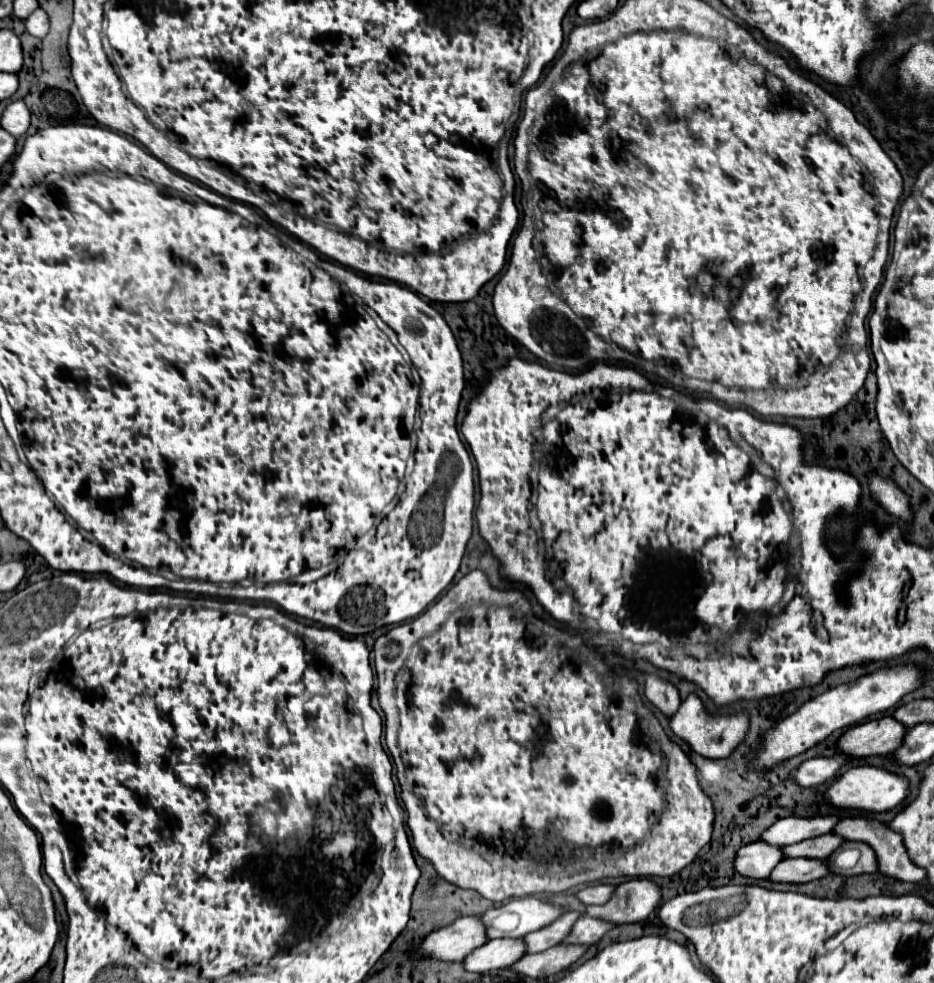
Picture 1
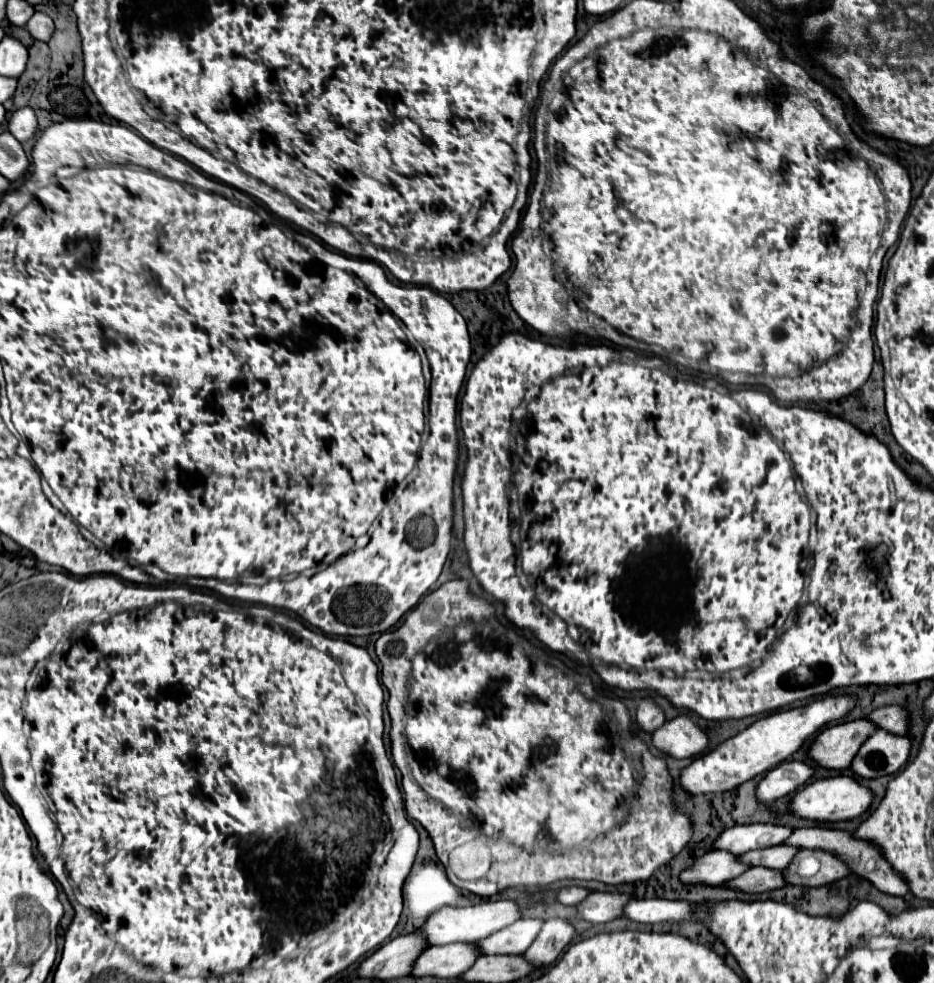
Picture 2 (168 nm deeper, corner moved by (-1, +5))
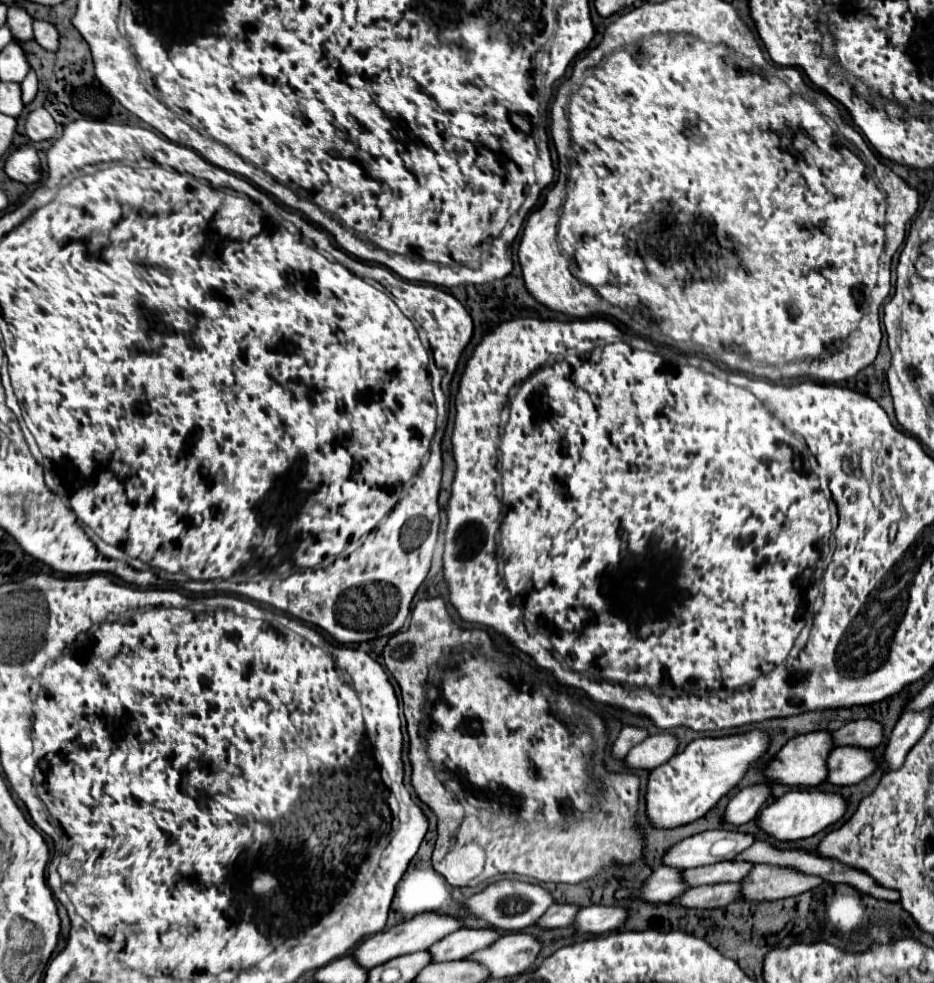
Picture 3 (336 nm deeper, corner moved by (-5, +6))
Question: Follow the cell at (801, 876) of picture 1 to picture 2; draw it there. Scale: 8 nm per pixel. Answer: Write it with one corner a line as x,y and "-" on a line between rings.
751,867
747,873
737,877
735,881
725,883
727,887
741,889
747,893
761,893
761,891
771,891
785,887
787,883
783,881
783,869
769,869
769,867

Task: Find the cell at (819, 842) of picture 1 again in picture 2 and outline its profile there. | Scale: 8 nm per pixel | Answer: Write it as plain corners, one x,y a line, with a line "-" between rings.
777,845
777,847
767,847
767,849
745,853
741,859
751,863
753,867
765,865
765,867
771,867
771,869
775,869
775,867
783,869
783,865
787,865
787,861
791,861
791,857
797,851
801,851
801,849
791,849
789,845

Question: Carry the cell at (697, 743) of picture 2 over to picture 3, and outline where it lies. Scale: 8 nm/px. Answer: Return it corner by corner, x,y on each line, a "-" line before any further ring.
655,734
645,738
641,744
631,748
625,756
625,768
633,770
653,770
665,764
677,750
677,738
671,734

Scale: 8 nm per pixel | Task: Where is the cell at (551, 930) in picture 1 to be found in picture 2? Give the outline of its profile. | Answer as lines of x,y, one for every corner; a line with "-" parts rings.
521,919
499,933
479,941
477,945
481,947
483,955
519,955
527,951
527,945
535,941
539,935
539,929
543,927
543,919

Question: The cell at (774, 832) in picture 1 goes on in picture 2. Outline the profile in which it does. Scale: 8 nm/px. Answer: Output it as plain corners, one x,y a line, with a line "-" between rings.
751,823
751,825
737,825
723,831
717,841
715,849
727,849
731,853
747,853
753,849
763,849
771,845
779,845
787,841
793,833
791,827
781,827
773,823

